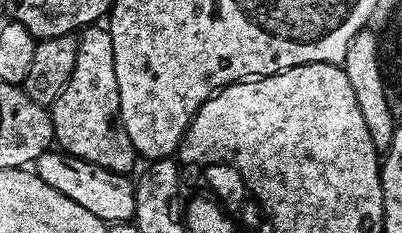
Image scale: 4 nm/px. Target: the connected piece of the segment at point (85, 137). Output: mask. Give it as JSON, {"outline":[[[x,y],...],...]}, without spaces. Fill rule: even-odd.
{"outline":[[[91,25],[78,35],[76,69],[72,69],[72,77],[64,93],[56,97],[50,111],[50,119],[54,122],[54,137],[57,146],[67,155],[75,155],[109,171],[133,172],[136,152],[132,141],[128,141],[128,133],[122,127],[120,119],[120,89],[116,89],[116,61],[112,53],[112,37],[105,26]]]}

